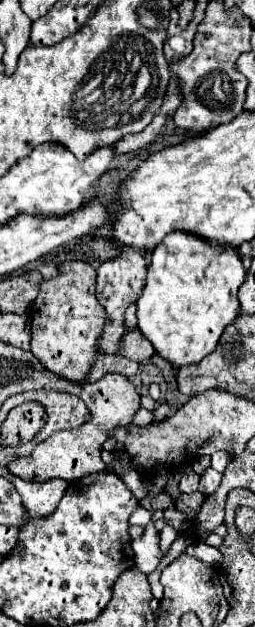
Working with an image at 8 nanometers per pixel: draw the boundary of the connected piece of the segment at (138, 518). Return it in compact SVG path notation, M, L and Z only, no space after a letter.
M139 505L137 509L133 512L133 514L130 516L129 524L146 526L150 520L151 520L150 512Z

